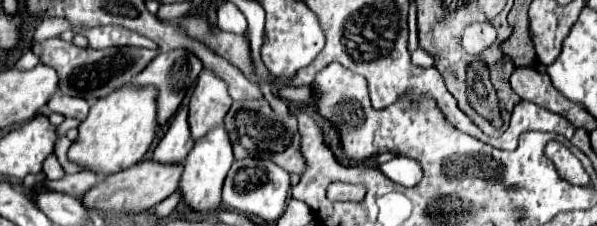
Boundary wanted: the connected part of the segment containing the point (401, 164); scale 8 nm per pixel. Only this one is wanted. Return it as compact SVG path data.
M395 158L391 162L381 164L381 170L395 184L401 184L401 186L407 186L407 188L417 186L423 178L423 168L413 158Z

